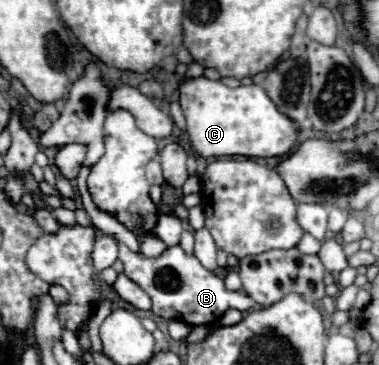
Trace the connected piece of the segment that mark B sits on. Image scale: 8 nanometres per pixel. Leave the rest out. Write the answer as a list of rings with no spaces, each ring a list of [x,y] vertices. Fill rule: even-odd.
[[[119,242],[119,260],[125,264],[123,272],[149,294],[153,302],[153,314],[163,320],[181,320],[189,326],[209,326],[217,318],[221,318],[229,308],[235,308],[239,312],[255,308],[255,302],[249,294],[227,290],[225,278],[203,268],[195,256],[187,254],[181,248],[181,244],[169,246],[157,258],[147,258],[143,252],[133,252],[123,242]]]

